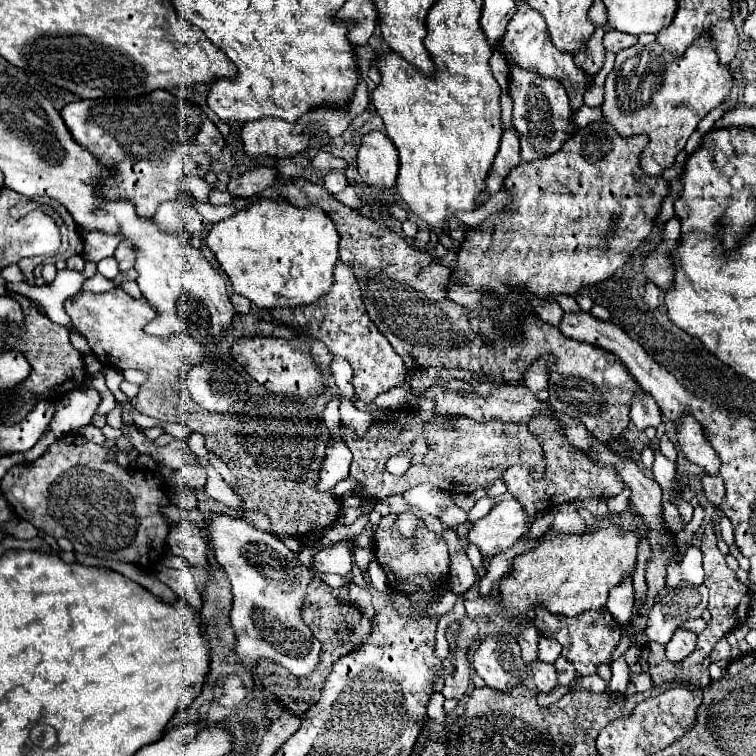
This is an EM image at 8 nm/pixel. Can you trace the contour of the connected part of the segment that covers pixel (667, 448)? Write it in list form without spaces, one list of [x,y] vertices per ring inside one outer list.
[[[664,434],[664,436],[660,438],[660,452],[662,452],[670,462],[676,462],[676,460],[678,460],[678,452],[676,452],[674,444],[668,440],[668,434]]]

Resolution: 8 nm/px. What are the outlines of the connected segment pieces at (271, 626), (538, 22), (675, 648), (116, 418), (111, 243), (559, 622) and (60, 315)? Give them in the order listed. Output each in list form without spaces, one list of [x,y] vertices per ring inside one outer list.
[[[214,516],[210,524],[210,536],[204,534],[204,538],[210,542],[218,564],[226,570],[230,582],[232,582],[232,612],[230,612],[230,622],[236,632],[236,656],[246,664],[246,666],[256,666],[260,658],[274,660],[282,664],[284,668],[290,668],[294,676],[306,676],[314,672],[318,664],[318,654],[320,654],[320,642],[314,640],[310,628],[302,622],[302,610],[306,602],[306,586],[312,578],[310,568],[306,568],[298,556],[286,548],[282,540],[272,536],[270,532],[258,530],[254,524],[250,524],[244,518],[228,518],[228,516]]]
[[[518,2],[518,10],[514,14],[514,18],[508,22],[508,28],[506,28],[506,36],[502,40],[502,48],[504,52],[508,52],[514,62],[520,66],[520,68],[526,68],[526,70],[536,70],[540,76],[550,76],[550,78],[568,78],[574,86],[572,90],[568,90],[568,98],[570,98],[570,106],[572,110],[578,110],[582,108],[582,96],[584,96],[584,90],[586,90],[586,76],[584,72],[580,72],[576,66],[574,66],[574,60],[572,60],[572,54],[564,54],[560,50],[554,48],[554,44],[550,42],[550,36],[548,36],[548,30],[544,28],[544,18],[534,12],[526,2]]]
[[[676,630],[672,640],[666,644],[666,658],[670,662],[684,660],[696,648],[696,634],[688,630]]]
[[[117,403],[116,408],[107,414],[106,424],[114,429],[120,429],[120,426],[122,425],[121,414],[123,411],[132,412],[133,409],[130,404]]]
[[[100,232],[88,234],[88,238],[84,238],[84,260],[98,264],[102,258],[114,254],[118,242],[120,236],[104,236]]]
[[[606,608],[584,612],[584,616],[576,616],[576,618],[552,616],[550,612],[536,612],[534,624],[540,636],[554,638],[562,644],[562,656],[574,664],[578,676],[596,674],[596,668],[610,658],[612,650],[620,644],[620,638],[622,638],[620,624],[612,618],[612,614]]]
[[[60,270],[56,280],[50,284],[50,286],[28,286],[28,284],[8,284],[10,290],[18,292],[18,294],[24,294],[36,302],[42,304],[46,316],[60,324],[62,328],[72,328],[72,322],[70,318],[66,316],[66,310],[64,310],[64,300],[70,298],[72,294],[78,292],[80,284],[84,282],[82,274],[80,272],[74,272],[74,270]]]

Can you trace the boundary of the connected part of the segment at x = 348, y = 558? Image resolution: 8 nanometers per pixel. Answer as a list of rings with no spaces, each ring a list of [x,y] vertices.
[[[366,528],[354,538],[334,542],[334,546],[328,546],[314,556],[314,572],[332,572],[340,576],[348,574],[352,570],[352,552],[356,548],[370,550],[372,540],[374,540],[374,530]]]

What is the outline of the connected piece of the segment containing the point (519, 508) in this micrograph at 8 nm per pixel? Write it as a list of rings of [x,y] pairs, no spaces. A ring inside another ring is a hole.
[[[502,500],[492,512],[474,522],[468,532],[468,540],[476,544],[484,558],[492,558],[498,552],[508,550],[524,532],[528,532],[532,522],[524,506],[518,500]]]

